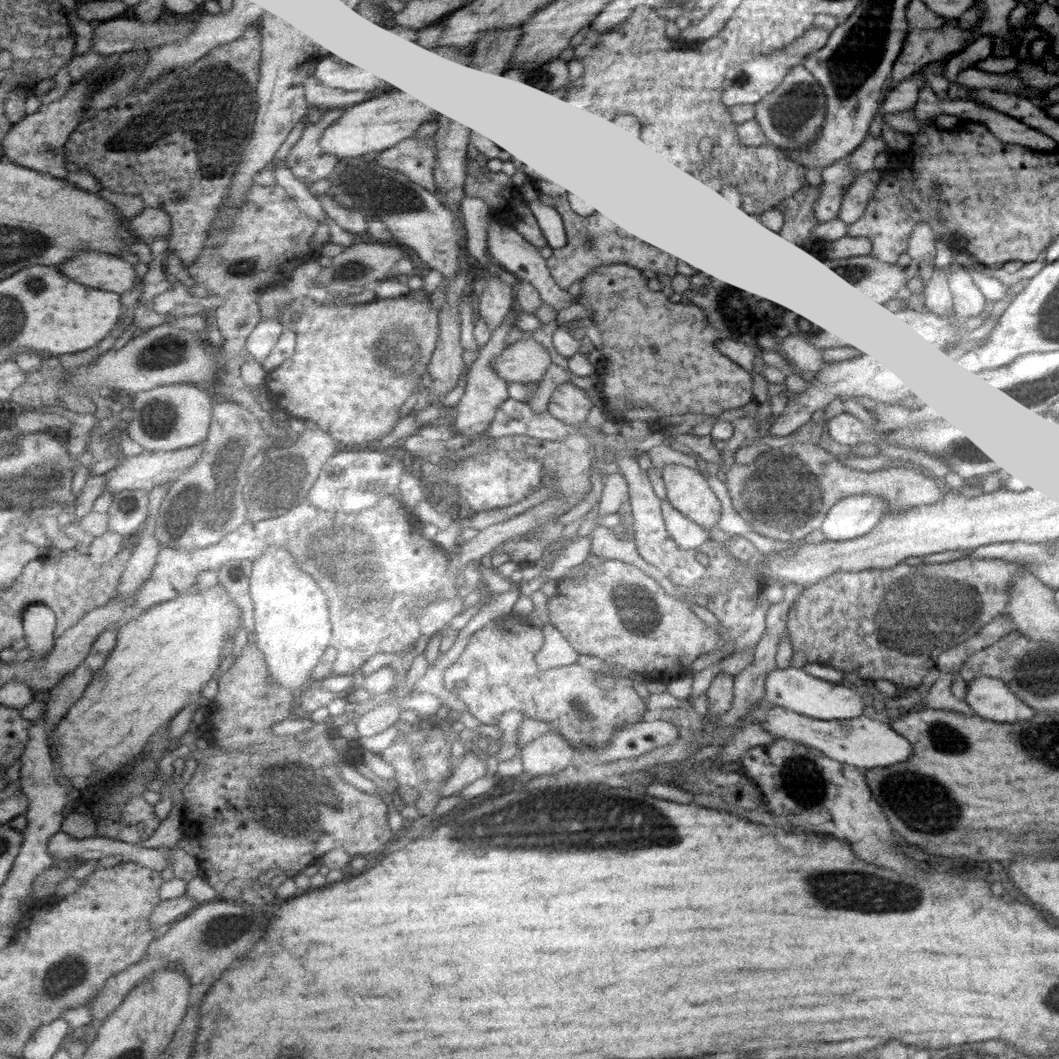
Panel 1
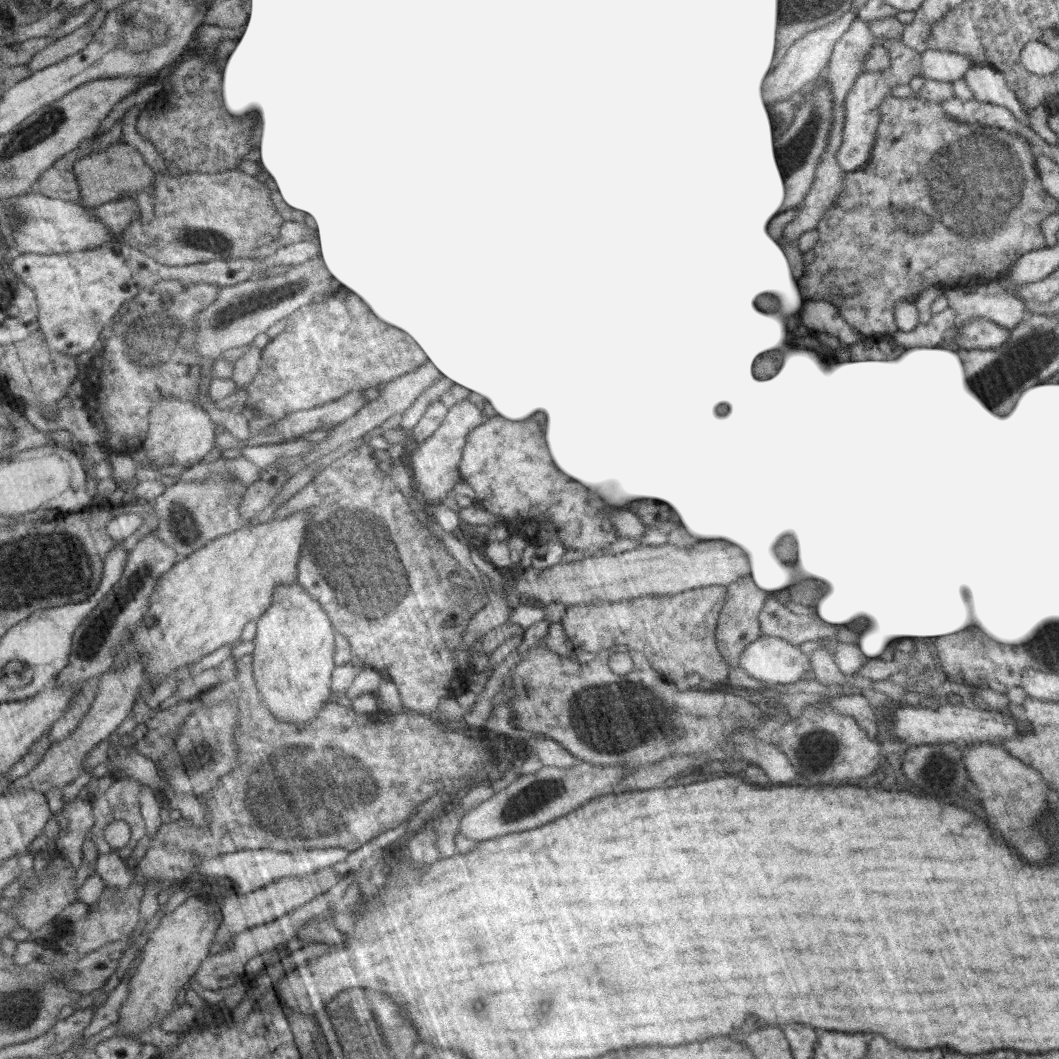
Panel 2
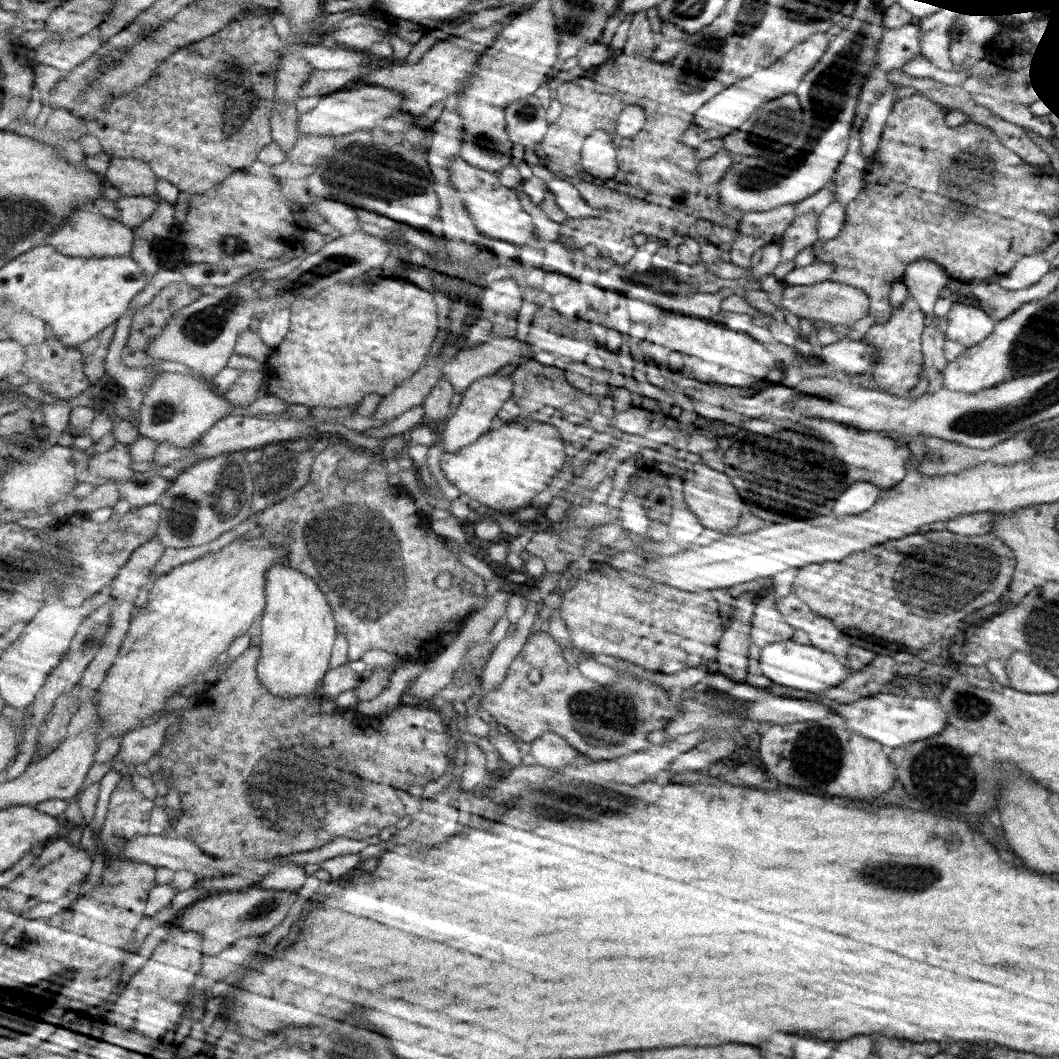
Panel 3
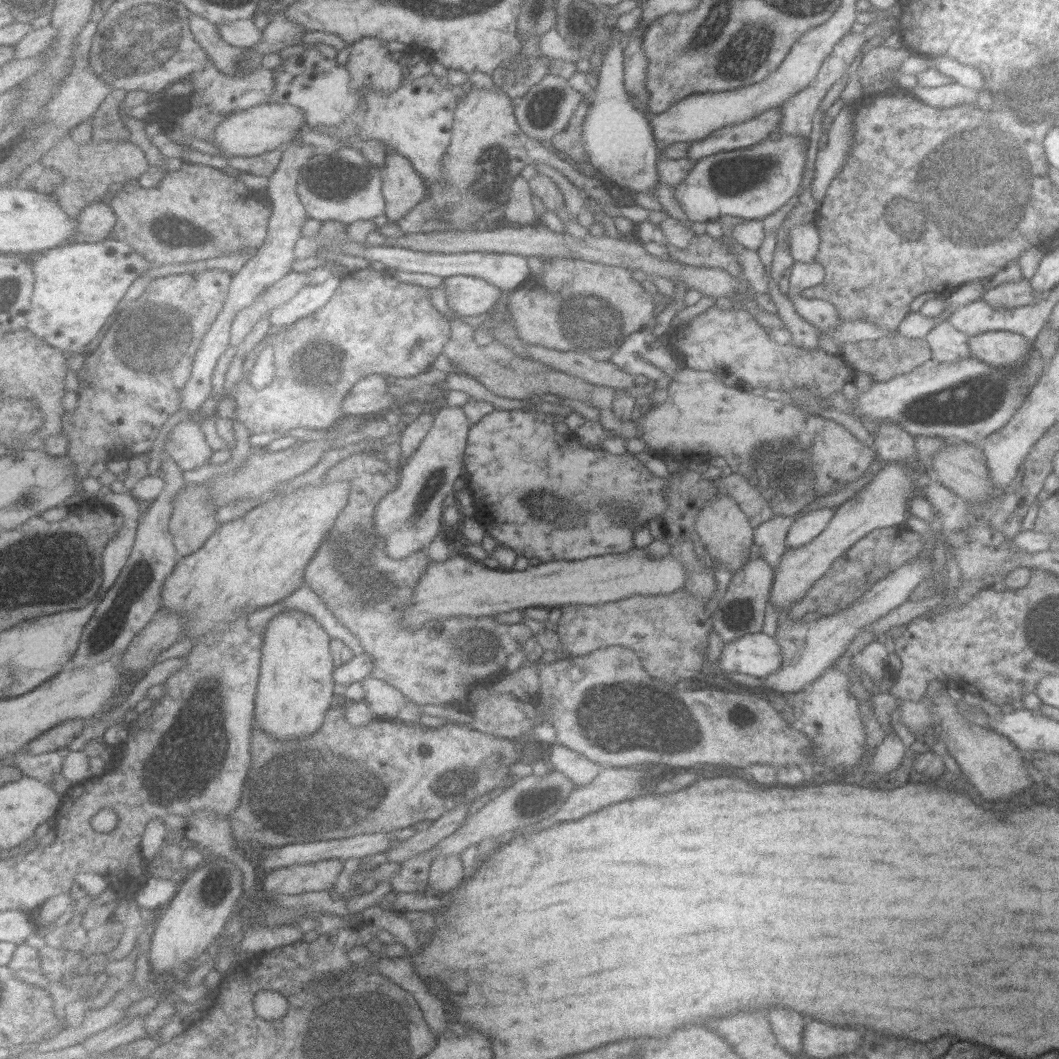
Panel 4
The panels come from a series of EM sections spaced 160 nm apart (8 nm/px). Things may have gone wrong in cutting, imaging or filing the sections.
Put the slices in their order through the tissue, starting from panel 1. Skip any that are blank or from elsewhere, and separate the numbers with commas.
1, 3, 2, 4

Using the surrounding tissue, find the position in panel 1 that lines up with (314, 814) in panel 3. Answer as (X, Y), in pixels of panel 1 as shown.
(307, 826)

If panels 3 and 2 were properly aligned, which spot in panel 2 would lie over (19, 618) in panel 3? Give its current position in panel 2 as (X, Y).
(19, 618)

